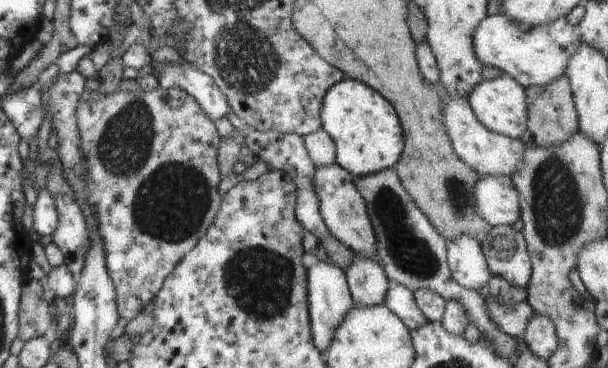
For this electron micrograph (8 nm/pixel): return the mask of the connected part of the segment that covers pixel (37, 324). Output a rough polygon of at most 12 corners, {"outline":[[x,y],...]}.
{"outline":[[26,281],[18,338],[44,336],[54,323],[44,287]]}

